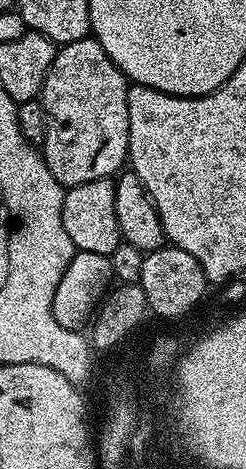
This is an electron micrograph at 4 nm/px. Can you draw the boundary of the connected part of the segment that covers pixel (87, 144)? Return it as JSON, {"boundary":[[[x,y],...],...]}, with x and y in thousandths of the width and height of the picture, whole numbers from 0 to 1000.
{"boundary":[[[354,75],[321,90],[289,90],[285,94],[252,94],[232,104],[224,124],[207,132],[207,149],[191,149],[191,166],[167,186],[163,215],[191,252],[191,286],[183,288],[183,305],[175,309],[175,330],[191,354],[207,362],[207,371],[268,403],[301,401],[309,392],[337,388],[386,388],[390,384],[439,384],[472,377],[480,369],[512,356],[516,335],[524,330],[524,254],[516,252],[516,200],[528,181],[496,154],[476,147],[467,132],[451,132],[451,124],[435,124],[435,107],[419,107],[419,98],[402,98],[402,90],[382,85],[374,75]]]}

